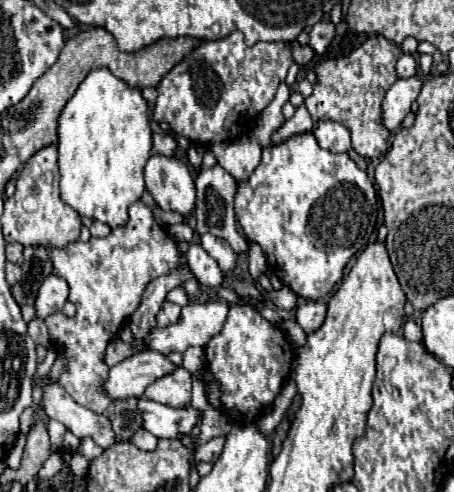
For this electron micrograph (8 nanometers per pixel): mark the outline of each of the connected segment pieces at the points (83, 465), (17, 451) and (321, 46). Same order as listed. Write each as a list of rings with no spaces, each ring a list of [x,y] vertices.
[[[74,452],[74,456],[72,456],[72,460],[70,460],[70,470],[76,474],[76,476],[86,476],[86,472],[88,472],[88,466],[90,466],[90,462],[82,456],[82,454],[78,454],[78,452]]]
[[[20,434],[18,440],[16,440],[16,446],[10,450],[10,454],[8,454],[8,458],[6,458],[6,466],[10,466],[10,468],[18,468],[18,464],[20,464],[20,456],[22,456],[22,450],[24,450],[24,444],[26,444],[26,436]]]
[[[320,20],[318,24],[314,24],[314,28],[310,30],[310,46],[314,48],[314,52],[322,54],[332,42],[334,34],[336,34],[336,26],[330,20]]]

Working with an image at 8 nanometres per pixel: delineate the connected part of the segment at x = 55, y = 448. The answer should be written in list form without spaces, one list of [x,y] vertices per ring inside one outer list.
[[[50,420],[48,422],[48,432],[50,432],[50,450],[52,450],[52,454],[56,454],[62,448],[62,440],[64,440],[66,426],[60,424],[58,420]]]

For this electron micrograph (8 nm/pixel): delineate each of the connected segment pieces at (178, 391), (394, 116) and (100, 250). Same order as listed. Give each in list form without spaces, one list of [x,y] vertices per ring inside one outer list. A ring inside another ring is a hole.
[[[176,366],[174,372],[154,380],[146,388],[144,396],[172,408],[184,408],[192,398],[192,376],[184,366]]]
[[[416,74],[412,78],[398,78],[394,86],[386,92],[382,102],[382,118],[388,130],[400,128],[400,122],[406,114],[410,114],[410,106],[422,90],[422,84],[422,76]]]
[[[138,200],[128,208],[128,222],[122,228],[114,228],[106,238],[90,238],[90,242],[76,240],[66,248],[50,248],[50,262],[52,274],[68,282],[68,300],[76,306],[74,318],[46,318],[50,338],[60,350],[58,354],[68,358],[68,366],[60,374],[60,384],[78,404],[102,414],[110,404],[110,398],[100,388],[110,370],[102,360],[106,346],[122,328],[124,318],[138,308],[146,284],[178,268],[184,260],[176,242],[154,220],[152,210]]]

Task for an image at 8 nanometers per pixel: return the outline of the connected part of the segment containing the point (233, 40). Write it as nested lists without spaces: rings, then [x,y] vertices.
[[[234,30],[222,40],[198,46],[162,78],[156,88],[158,100],[152,118],[168,122],[178,136],[190,142],[210,144],[232,140],[244,130],[244,114],[260,114],[270,104],[292,62],[290,44],[258,42],[248,48],[242,32]]]

